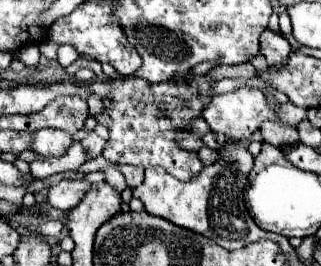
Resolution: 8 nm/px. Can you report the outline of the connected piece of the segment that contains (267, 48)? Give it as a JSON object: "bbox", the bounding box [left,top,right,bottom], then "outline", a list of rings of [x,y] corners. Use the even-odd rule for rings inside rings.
{"bbox":[260,30,292,68],"outline":[[[266,30],[260,36],[260,52],[266,56],[268,66],[280,68],[280,66],[284,66],[284,62],[288,62],[292,48],[282,34],[272,34],[270,30]]]}

